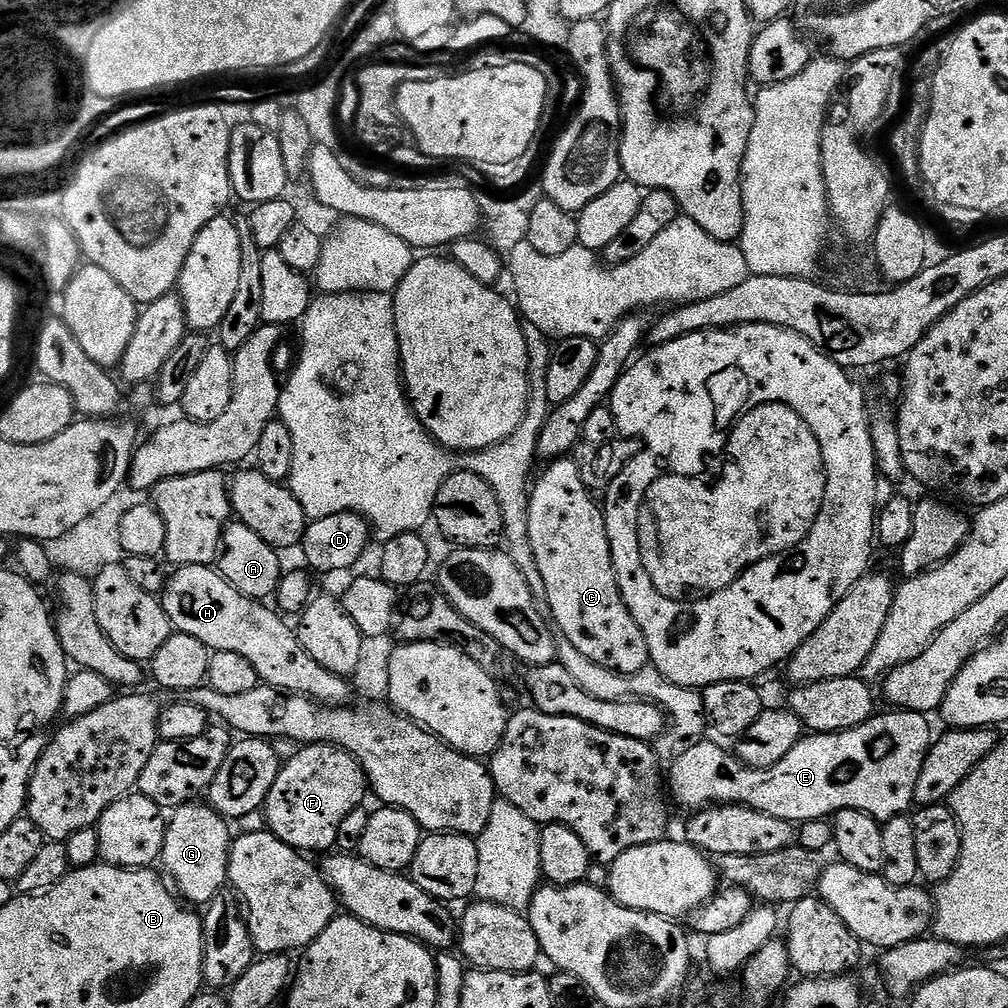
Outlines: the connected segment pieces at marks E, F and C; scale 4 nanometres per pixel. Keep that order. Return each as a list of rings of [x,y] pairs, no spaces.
[[[887,710],[881,714],[873,715],[871,720],[868,720],[862,726],[851,728],[845,732],[825,732],[823,734],[808,734],[804,739],[798,742],[798,746],[794,746],[794,750],[790,750],[790,754],[786,754],[786,758],[782,758],[782,762],[778,762],[769,768],[748,768],[741,760],[736,759],[731,751],[728,752],[724,748],[719,748],[716,744],[711,744],[708,738],[701,739],[699,742],[692,742],[683,749],[684,753],[677,758],[672,764],[672,773],[667,773],[666,784],[670,789],[670,796],[673,801],[677,800],[684,808],[692,808],[691,810],[699,810],[707,808],[715,803],[717,804],[746,804],[748,807],[758,810],[762,814],[774,814],[774,818],[782,818],[793,822],[803,822],[805,820],[822,820],[831,818],[837,812],[842,810],[858,810],[865,812],[874,817],[875,820],[881,822],[894,818],[895,816],[905,815],[909,810],[908,807],[913,807],[914,790],[918,782],[918,774],[922,774],[922,762],[926,762],[926,754],[932,749],[932,741],[934,739],[934,731],[928,725],[929,717],[922,712],[906,712],[903,710]]]
[[[305,744],[295,749],[292,757],[283,761],[274,786],[264,807],[264,823],[267,831],[274,833],[296,851],[305,854],[324,852],[336,848],[338,826],[369,795],[368,780],[364,768],[346,750],[332,744]]]
[[[575,459],[553,460],[545,468],[548,469],[540,477],[535,477],[528,498],[530,546],[534,546],[534,562],[538,562],[538,574],[542,574],[542,583],[546,585],[551,619],[560,627],[559,635],[566,637],[578,654],[586,654],[590,662],[611,672],[634,674],[649,667],[646,638],[638,630],[638,622],[634,622],[616,581],[604,513],[597,497],[582,482]]]

